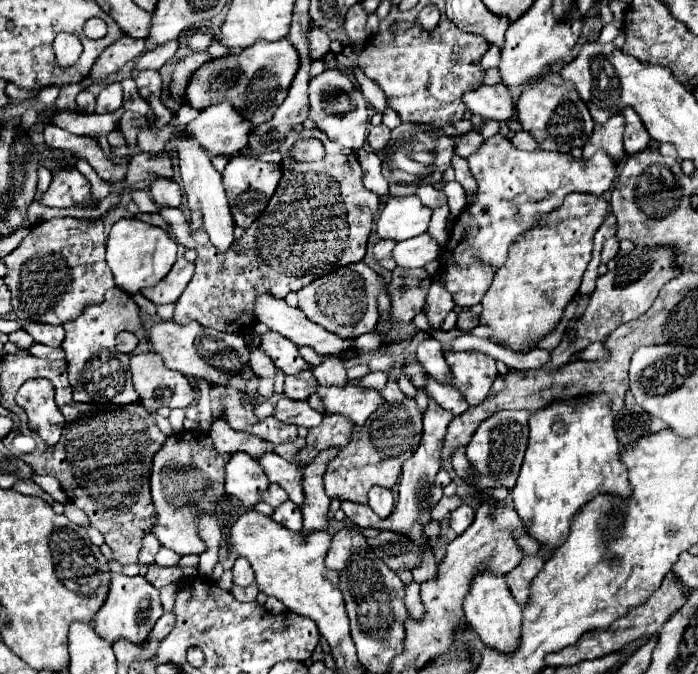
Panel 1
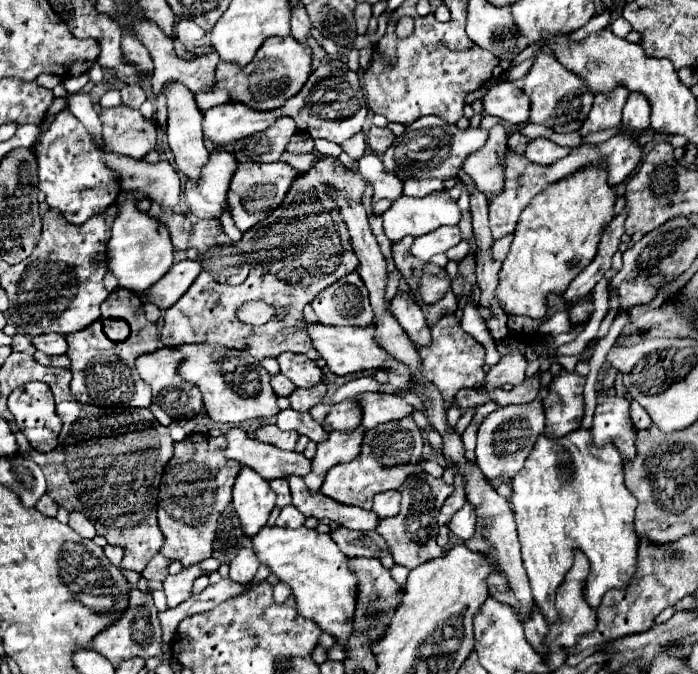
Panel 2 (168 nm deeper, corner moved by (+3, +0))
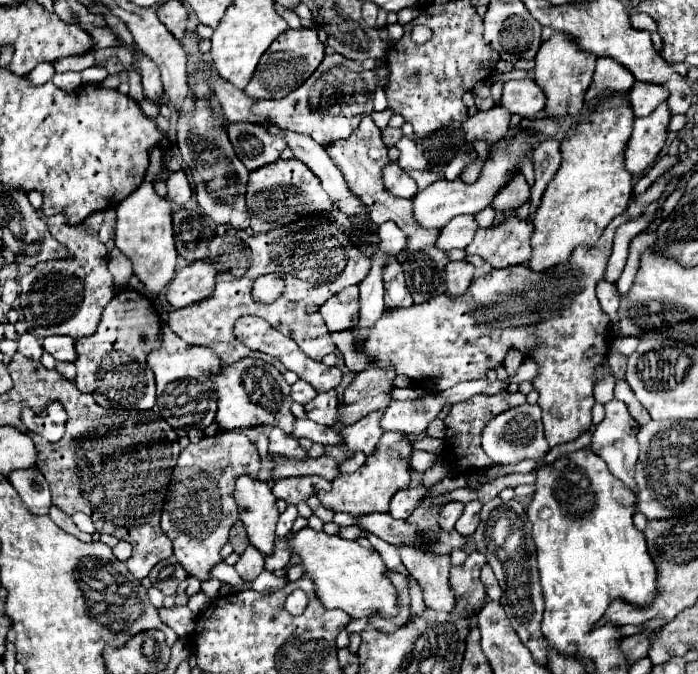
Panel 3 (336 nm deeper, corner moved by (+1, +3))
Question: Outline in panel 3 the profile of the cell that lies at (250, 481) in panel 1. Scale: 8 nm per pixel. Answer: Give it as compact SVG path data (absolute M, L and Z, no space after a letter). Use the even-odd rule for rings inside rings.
M240 477L236 481L234 499L250 543L260 553L272 555L276 539L274 531L280 513L276 509L276 497L272 495L270 483L252 477Z

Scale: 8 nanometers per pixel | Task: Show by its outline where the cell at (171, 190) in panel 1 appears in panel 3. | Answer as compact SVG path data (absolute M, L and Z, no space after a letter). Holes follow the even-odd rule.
M176 171L166 179L168 185L168 199L176 205L186 205L192 199L192 187L186 179L184 171Z

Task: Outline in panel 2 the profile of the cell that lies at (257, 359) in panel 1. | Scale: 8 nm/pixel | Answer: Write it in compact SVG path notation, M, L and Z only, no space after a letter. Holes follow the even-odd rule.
M282 372L272 374L272 376L270 376L270 384L272 384L272 390L274 390L276 394L280 394L280 396L290 396L290 392L296 388Z

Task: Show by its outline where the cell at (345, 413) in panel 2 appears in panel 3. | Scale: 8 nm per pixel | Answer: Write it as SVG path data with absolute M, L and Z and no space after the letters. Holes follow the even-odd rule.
M370 359L368 367L360 371L344 391L344 401L338 409L340 423L352 425L368 413L384 409L390 401L390 391L394 389L394 377L394 365L380 367Z

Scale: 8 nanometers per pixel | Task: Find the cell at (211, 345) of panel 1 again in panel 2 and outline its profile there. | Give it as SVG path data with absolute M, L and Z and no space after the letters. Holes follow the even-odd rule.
M206 342L178 344L178 346L170 346L170 350L180 352L184 356L184 360L178 366L178 374L202 392L206 412L214 422L240 424L244 420L266 418L280 412L276 404L276 394L270 386L270 374L248 352L210 346Z

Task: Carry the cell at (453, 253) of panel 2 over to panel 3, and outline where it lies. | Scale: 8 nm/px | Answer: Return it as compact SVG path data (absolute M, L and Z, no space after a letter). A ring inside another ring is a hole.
M510 215L498 225L478 229L474 241L466 247L468 255L484 257L492 267L514 267L530 261L532 247L530 237L534 233L534 225L530 217L520 219L518 215Z

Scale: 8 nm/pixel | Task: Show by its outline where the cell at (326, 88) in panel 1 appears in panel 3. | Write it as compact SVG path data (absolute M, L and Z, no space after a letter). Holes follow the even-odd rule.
M332 53L326 55L322 65L308 77L308 81L288 97L258 101L256 113L268 115L270 121L274 121L274 125L278 127L306 133L320 145L328 145L330 141L350 137L350 133L364 117L364 115L350 115L350 111L346 111L346 103L372 103L374 89L376 89L374 71L356 73L346 65L346 57Z

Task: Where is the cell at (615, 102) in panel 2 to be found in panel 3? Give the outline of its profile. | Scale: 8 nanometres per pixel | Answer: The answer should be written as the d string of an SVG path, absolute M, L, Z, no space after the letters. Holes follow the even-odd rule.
M598 57L594 79L588 93L628 93L634 85L634 75L626 67L610 57Z

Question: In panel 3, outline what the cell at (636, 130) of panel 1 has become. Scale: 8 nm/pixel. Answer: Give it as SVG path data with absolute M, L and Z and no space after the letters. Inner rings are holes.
M636 81L636 85L628 93L628 99L632 103L634 115L642 117L642 115L652 113L662 101L668 99L668 95L670 91L664 89L662 85L646 85L646 83Z

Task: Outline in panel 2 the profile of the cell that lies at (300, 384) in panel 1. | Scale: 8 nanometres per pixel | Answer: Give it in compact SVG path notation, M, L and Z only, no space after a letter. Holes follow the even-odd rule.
M320 382L320 384L314 384L310 388L296 388L288 400L290 400L290 406L294 410L300 410L300 412L308 412L310 406L318 404L326 394L326 384Z

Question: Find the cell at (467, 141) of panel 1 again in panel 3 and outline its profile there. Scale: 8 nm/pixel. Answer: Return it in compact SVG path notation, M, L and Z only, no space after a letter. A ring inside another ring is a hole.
M516 173L514 181L510 181L510 185L506 185L506 189L502 189L502 193L498 193L498 197L494 197L492 207L494 207L494 211L500 211L500 213L516 211L528 199L530 199L530 187L528 187L524 175Z

